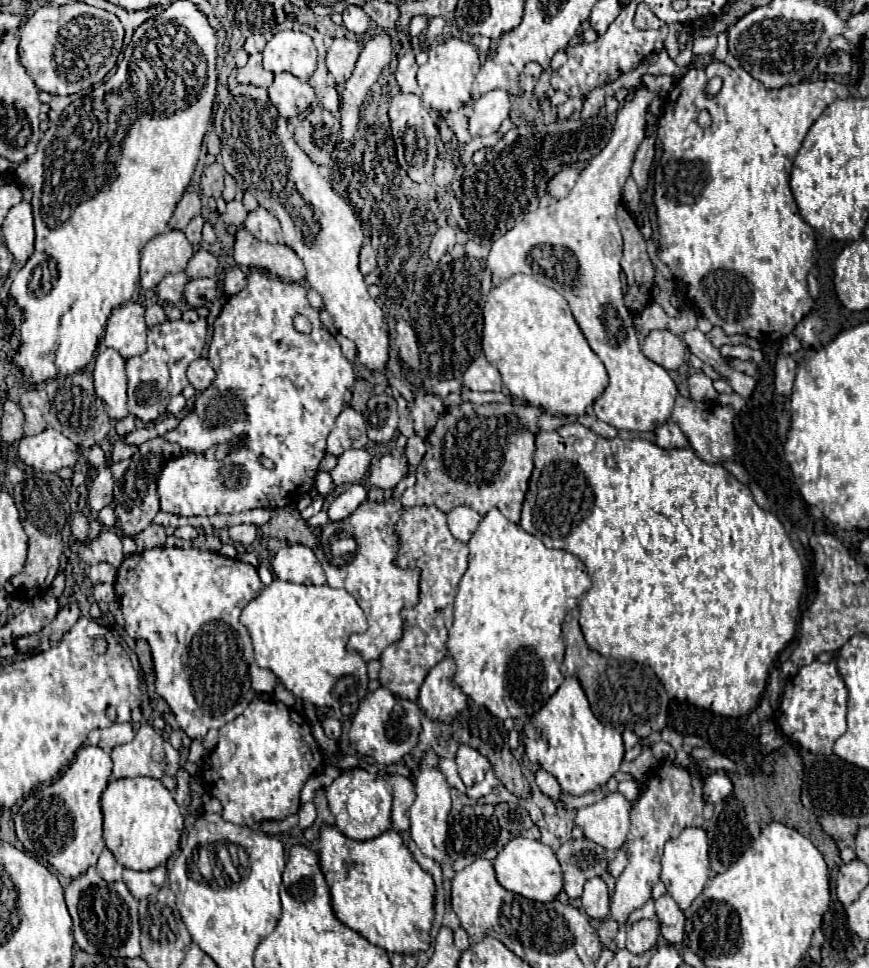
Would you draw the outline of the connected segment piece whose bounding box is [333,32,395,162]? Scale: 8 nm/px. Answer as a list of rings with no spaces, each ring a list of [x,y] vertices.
[[[379,32],[377,36],[369,38],[367,44],[363,46],[361,56],[359,56],[357,66],[355,66],[355,72],[353,72],[353,76],[347,80],[345,90],[343,90],[343,114],[341,114],[341,132],[339,132],[341,144],[335,148],[335,154],[333,154],[333,160],[335,160],[335,162],[339,162],[339,160],[343,160],[343,158],[347,156],[347,140],[351,140],[353,132],[357,130],[357,122],[359,122],[359,106],[361,106],[361,102],[365,100],[367,90],[377,82],[381,70],[383,70],[385,66],[389,66],[393,54],[395,54],[395,46],[393,46],[393,34],[391,34],[391,32]]]

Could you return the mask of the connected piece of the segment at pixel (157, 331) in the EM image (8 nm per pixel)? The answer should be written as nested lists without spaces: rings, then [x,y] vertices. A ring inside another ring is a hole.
[[[199,318],[197,322],[167,320],[163,324],[147,328],[147,350],[141,356],[133,356],[125,364],[129,380],[129,412],[143,422],[155,422],[165,416],[167,402],[177,396],[189,382],[185,370],[189,362],[201,356],[207,340],[207,322]],[[145,384],[145,386],[143,386]]]

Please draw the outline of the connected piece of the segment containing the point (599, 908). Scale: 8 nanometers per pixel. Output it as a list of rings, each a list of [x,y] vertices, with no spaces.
[[[591,878],[585,882],[581,904],[589,918],[605,918],[605,914],[609,912],[609,890],[603,878]]]

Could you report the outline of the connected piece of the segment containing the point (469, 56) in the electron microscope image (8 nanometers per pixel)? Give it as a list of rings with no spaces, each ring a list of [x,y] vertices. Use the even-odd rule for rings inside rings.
[[[447,38],[429,48],[429,60],[419,66],[417,80],[423,90],[423,102],[427,108],[435,108],[439,112],[455,112],[471,98],[471,86],[475,74],[479,72],[479,50],[465,40]]]

